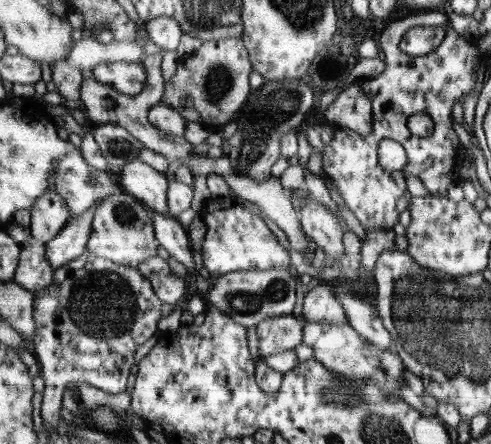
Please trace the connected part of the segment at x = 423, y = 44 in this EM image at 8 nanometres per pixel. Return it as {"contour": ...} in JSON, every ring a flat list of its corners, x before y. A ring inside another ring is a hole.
{"contour":[[448,17,446,26,416,26,406,32,398,48,407,55,420,56,432,53,438,49,443,39,447,37,446,27,452,27]]}

